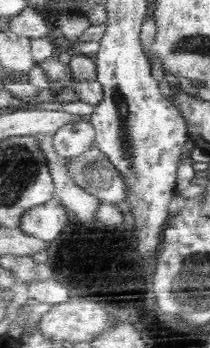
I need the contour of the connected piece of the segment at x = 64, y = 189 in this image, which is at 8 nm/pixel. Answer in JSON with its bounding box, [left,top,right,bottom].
[38,134,102,226]

